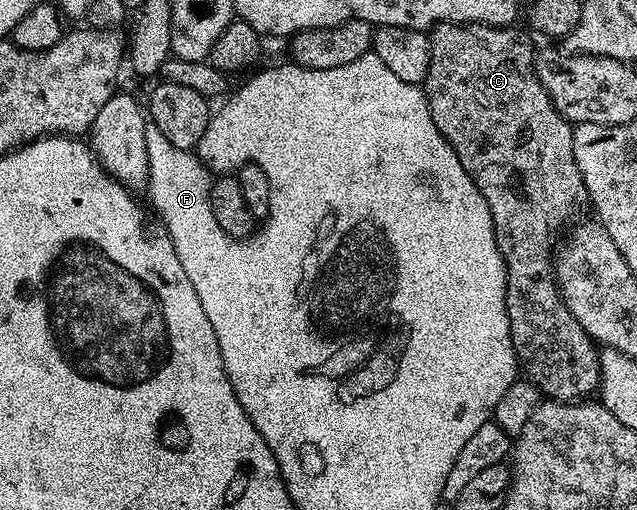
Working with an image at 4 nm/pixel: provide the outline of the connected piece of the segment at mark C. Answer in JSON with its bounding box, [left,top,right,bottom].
[425,24,600,402]

